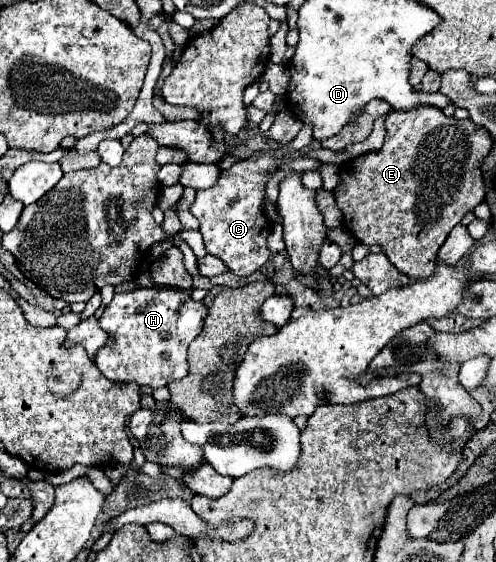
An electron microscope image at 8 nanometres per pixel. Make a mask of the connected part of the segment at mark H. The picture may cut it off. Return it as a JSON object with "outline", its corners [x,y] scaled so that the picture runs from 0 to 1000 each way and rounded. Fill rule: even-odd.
{"outline":[[[284,511],[260,521],[232,521],[200,568],[204,582],[228,596],[228,617],[196,628],[196,653],[224,678],[268,678],[304,692],[369,674],[381,657],[377,617],[405,593],[413,560],[413,539],[389,536],[365,514]]]}

